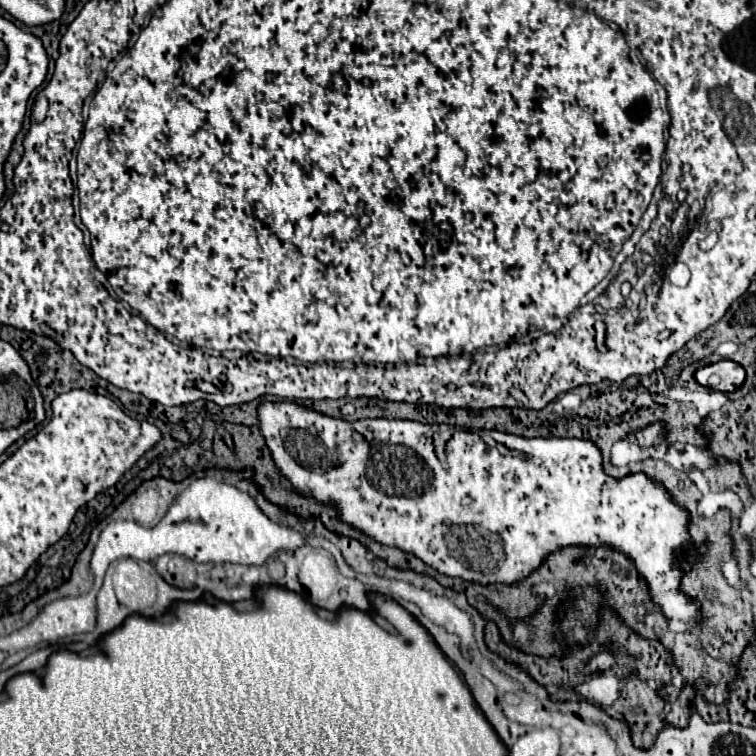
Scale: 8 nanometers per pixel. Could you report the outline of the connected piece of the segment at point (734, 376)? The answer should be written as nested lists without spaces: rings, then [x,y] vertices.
[[[720,360],[694,372],[698,384],[718,392],[734,392],[744,382],[744,376],[744,368],[732,360]]]

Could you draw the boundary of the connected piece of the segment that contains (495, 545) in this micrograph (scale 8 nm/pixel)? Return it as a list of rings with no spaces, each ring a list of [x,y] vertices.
[[[262,402],[258,406],[258,420],[260,420],[260,430],[266,438],[266,444],[272,452],[272,458],[274,458],[276,466],[280,468],[282,476],[286,480],[290,480],[290,484],[294,486],[296,492],[300,492],[304,496],[312,496],[312,498],[316,498],[320,502],[326,502],[326,504],[334,504],[338,508],[340,520],[352,524],[354,528],[360,528],[362,532],[366,532],[368,536],[372,536],[380,544],[396,546],[404,552],[416,554],[428,566],[436,568],[438,572],[442,572],[446,576],[464,578],[464,580],[472,580],[472,582],[480,582],[480,584],[496,584],[496,582],[512,584],[516,580],[526,578],[544,560],[546,554],[550,554],[552,550],[556,550],[560,546],[568,546],[568,544],[576,544],[576,546],[608,544],[608,546],[614,546],[616,550],[628,554],[634,560],[634,564],[638,562],[640,574],[648,582],[652,600],[656,604],[660,604],[660,608],[662,608],[662,612],[668,620],[686,620],[690,624],[700,620],[698,606],[694,602],[690,602],[682,592],[678,592],[678,582],[680,582],[682,574],[676,568],[672,568],[672,562],[676,558],[676,550],[688,546],[688,532],[686,532],[688,514],[672,502],[672,498],[666,494],[664,488],[660,488],[656,482],[648,480],[644,474],[630,474],[622,480],[614,480],[614,478],[606,476],[602,472],[600,450],[588,440],[578,440],[578,438],[522,438],[522,436],[514,436],[514,434],[498,432],[498,430],[478,430],[478,432],[460,430],[446,442],[446,450],[444,450],[446,458],[438,458],[438,452],[434,448],[434,440],[432,440],[432,436],[428,436],[430,430],[426,430],[426,424],[420,424],[420,422],[414,422],[414,420],[398,420],[398,418],[394,418],[394,420],[372,418],[370,420],[368,418],[368,420],[346,422],[346,420],[326,416],[322,412],[316,412],[308,406],[300,406],[300,404],[294,404],[294,402]]]

